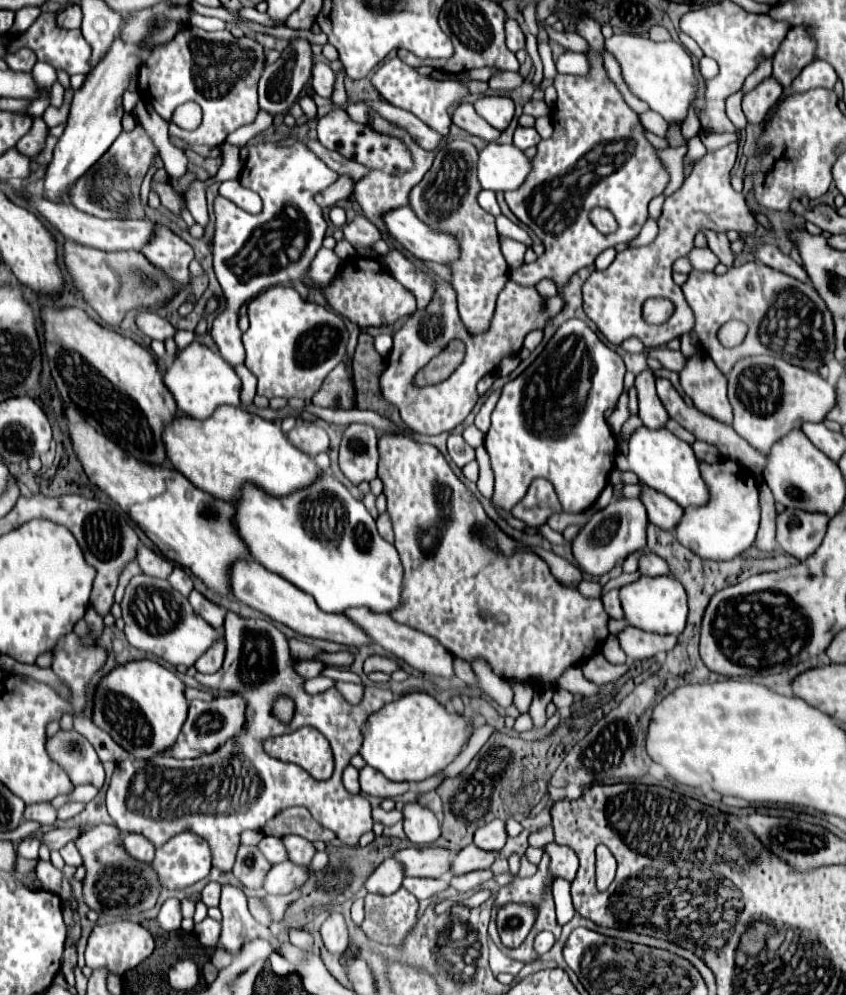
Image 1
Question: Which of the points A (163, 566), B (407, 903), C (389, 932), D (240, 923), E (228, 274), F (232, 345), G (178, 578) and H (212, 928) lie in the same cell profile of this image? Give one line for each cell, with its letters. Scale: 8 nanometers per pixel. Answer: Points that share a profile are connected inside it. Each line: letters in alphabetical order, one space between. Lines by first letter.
A
B C
D
E F
G
H

